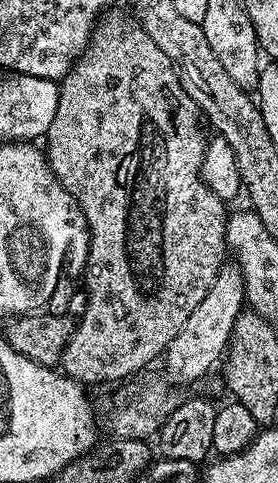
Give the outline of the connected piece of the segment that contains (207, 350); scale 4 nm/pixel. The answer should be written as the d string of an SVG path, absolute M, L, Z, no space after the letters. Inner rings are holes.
M222 266L219 278L207 290L203 302L191 311L179 334L170 342L163 353L165 372L177 384L193 384L201 380L226 355L233 327L246 307L245 279L236 266ZM218 359L218 362L217 362Z

